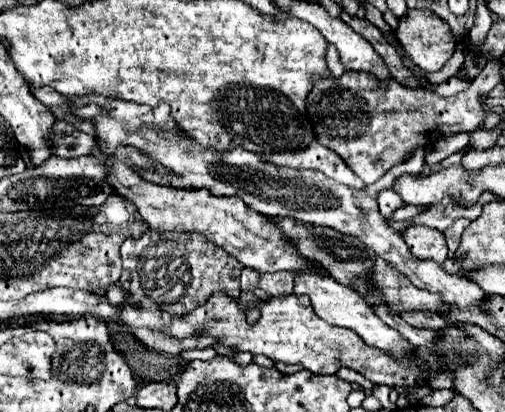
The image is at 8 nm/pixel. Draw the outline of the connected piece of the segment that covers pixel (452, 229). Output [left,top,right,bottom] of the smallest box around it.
[444,219,470,253]

